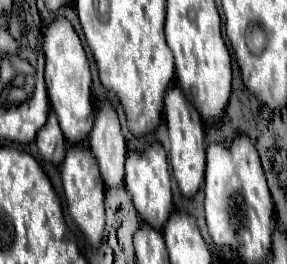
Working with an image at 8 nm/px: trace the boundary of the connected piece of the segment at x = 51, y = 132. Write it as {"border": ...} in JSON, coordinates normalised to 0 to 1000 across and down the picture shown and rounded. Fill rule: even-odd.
{"border":[[[174,420],[160,473],[132,496],[125,557],[132,557],[132,580],[146,587],[146,602],[160,602],[160,610],[174,610],[188,625],[209,625],[209,610],[223,602],[230,527],[223,527],[223,511],[209,496],[209,473],[195,458],[188,420]]]}

